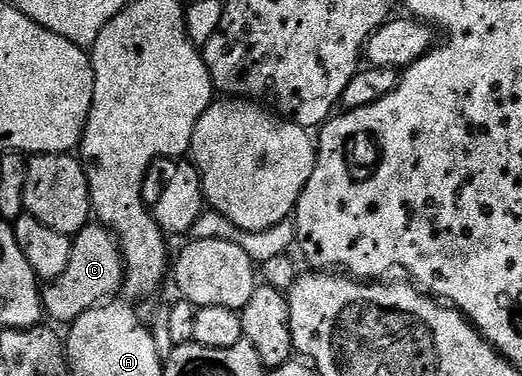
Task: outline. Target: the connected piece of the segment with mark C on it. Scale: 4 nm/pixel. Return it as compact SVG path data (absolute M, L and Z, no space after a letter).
M99 224L84 226L73 235L70 262L62 276L47 283L41 289L41 302L45 315L53 323L71 324L78 316L113 297L123 285L123 255L119 243L107 227Z

